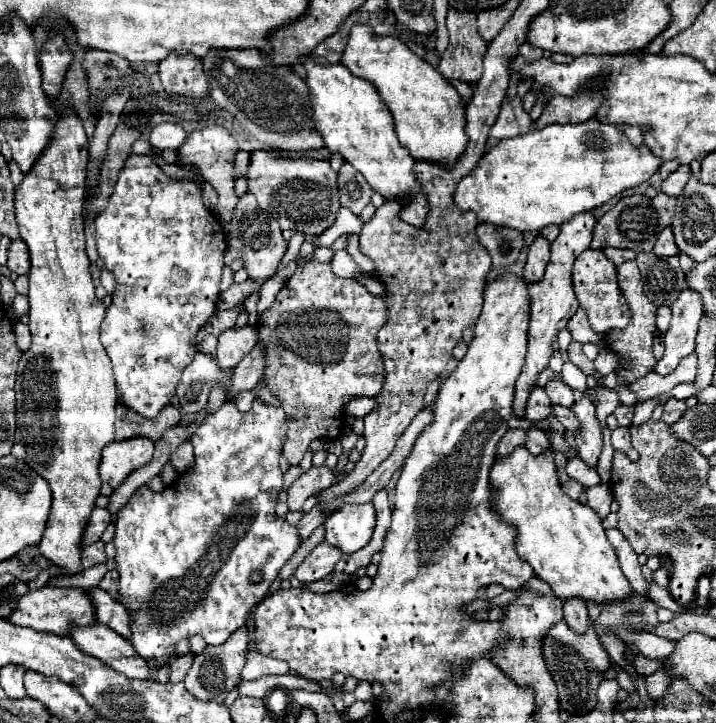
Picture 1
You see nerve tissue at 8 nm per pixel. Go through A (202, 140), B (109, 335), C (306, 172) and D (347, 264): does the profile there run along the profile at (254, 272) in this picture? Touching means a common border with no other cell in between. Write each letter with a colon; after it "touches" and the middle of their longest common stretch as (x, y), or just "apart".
A: touches (233, 211)
B: touches (226, 243)
C: touches (265, 211)
D: apart

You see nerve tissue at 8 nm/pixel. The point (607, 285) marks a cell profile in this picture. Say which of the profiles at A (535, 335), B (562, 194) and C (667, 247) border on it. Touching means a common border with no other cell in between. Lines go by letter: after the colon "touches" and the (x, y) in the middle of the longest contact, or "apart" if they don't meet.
A: touches (572, 275)
B: apart
C: apart

